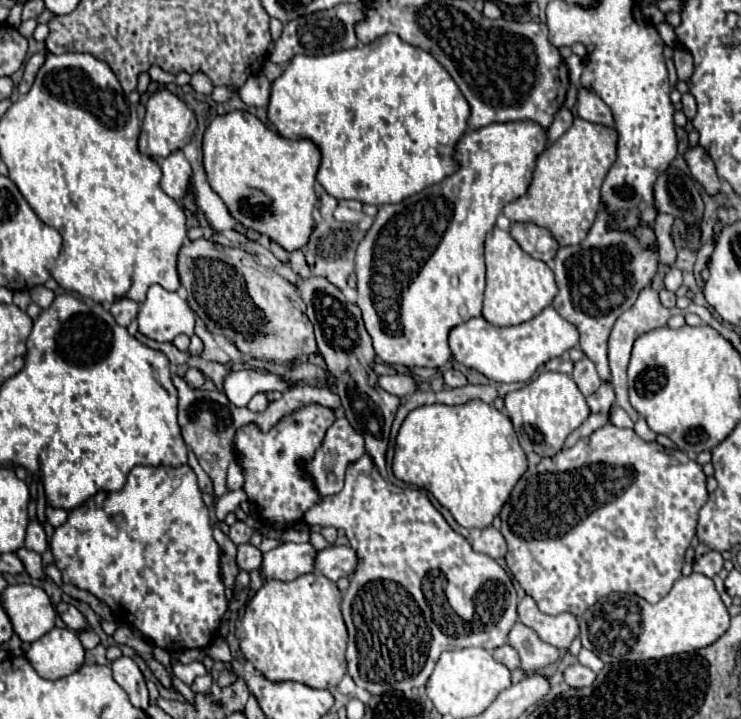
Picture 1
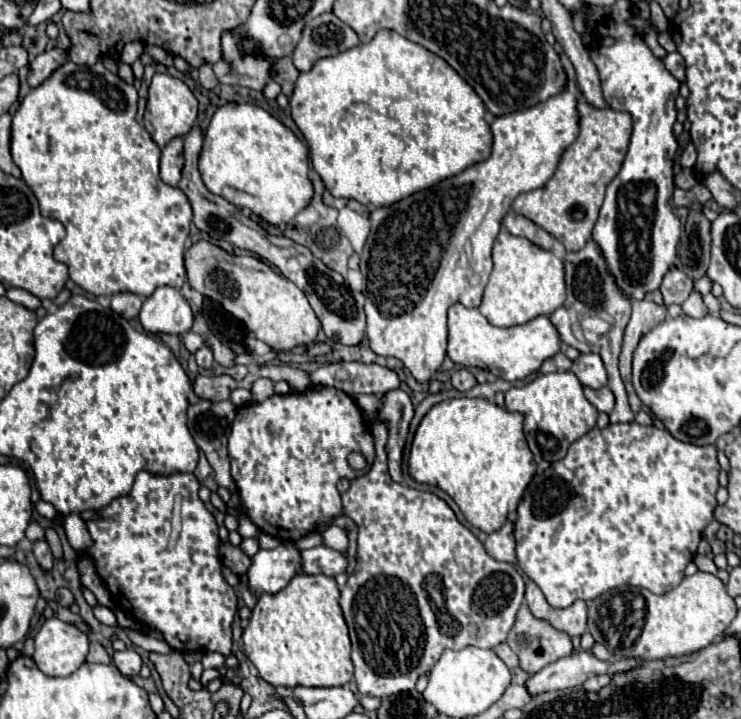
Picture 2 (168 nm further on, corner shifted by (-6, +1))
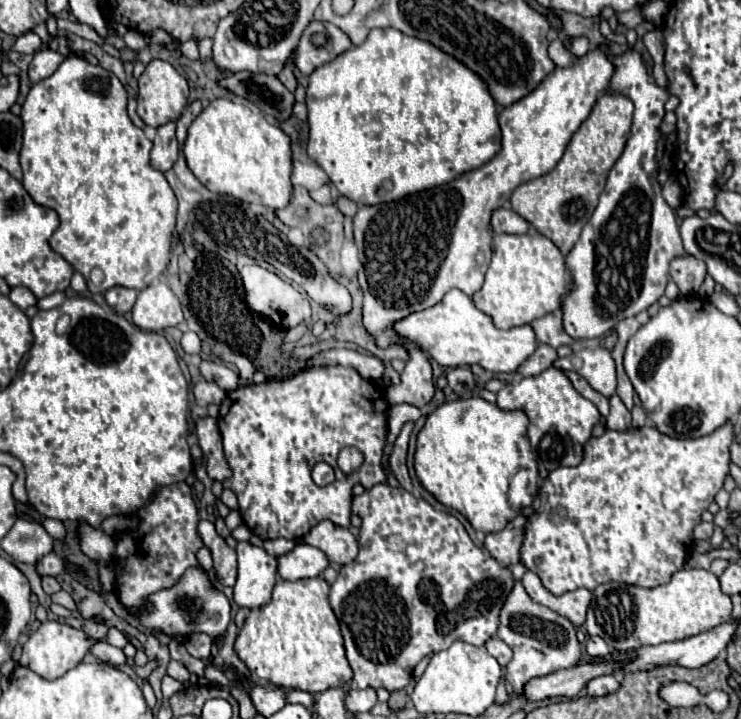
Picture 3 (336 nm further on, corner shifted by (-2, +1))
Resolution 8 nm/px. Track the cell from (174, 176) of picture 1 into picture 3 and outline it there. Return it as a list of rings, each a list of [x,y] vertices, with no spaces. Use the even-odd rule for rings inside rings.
[[[167,122],[155,128],[155,140],[151,150],[151,166],[167,172],[179,158],[179,142],[175,138],[175,122]]]

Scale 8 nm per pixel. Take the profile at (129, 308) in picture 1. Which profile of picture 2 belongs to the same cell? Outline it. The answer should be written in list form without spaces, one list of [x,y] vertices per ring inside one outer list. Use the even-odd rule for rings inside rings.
[[[121,292],[121,294],[115,294],[111,298],[111,310],[115,310],[119,316],[123,316],[127,320],[137,318],[141,304],[143,304],[141,298],[137,294],[131,294],[131,292]]]

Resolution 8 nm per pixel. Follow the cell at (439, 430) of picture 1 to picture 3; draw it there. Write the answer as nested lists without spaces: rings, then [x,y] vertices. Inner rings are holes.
[[[467,398],[455,400],[439,406],[431,416],[427,416],[425,426],[417,436],[415,450],[415,472],[419,482],[427,492],[431,492],[441,504],[463,514],[475,530],[485,534],[499,532],[521,514],[523,508],[533,504],[535,494],[539,492],[539,472],[537,462],[529,446],[527,436],[529,420],[521,410],[505,412],[495,404],[483,398]]]

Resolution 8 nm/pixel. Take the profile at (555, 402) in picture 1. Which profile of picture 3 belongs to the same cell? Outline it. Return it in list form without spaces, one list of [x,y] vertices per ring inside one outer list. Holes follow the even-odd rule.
[[[549,368],[539,376],[523,378],[515,384],[507,384],[497,392],[497,406],[501,410],[523,410],[529,418],[529,440],[535,460],[547,472],[559,466],[577,466],[583,460],[583,446],[591,438],[593,426],[601,420],[597,406],[585,400],[569,382],[569,378]]]

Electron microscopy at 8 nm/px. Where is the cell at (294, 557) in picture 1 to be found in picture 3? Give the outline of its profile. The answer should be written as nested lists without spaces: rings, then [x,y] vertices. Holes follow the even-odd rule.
[[[239,542],[237,548],[239,574],[233,586],[233,600],[239,608],[259,608],[271,600],[277,582],[277,558],[249,542]]]

